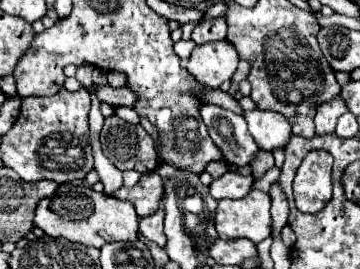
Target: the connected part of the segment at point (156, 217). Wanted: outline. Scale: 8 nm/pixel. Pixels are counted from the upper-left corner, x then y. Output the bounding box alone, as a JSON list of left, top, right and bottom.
[139,200,165,248]

